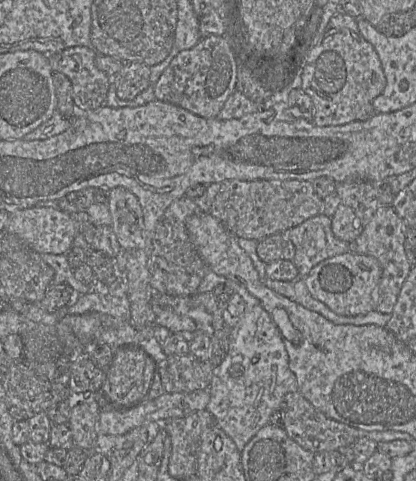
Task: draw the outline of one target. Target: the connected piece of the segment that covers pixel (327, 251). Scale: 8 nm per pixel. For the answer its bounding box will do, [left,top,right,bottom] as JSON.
[283,214,349,278]

